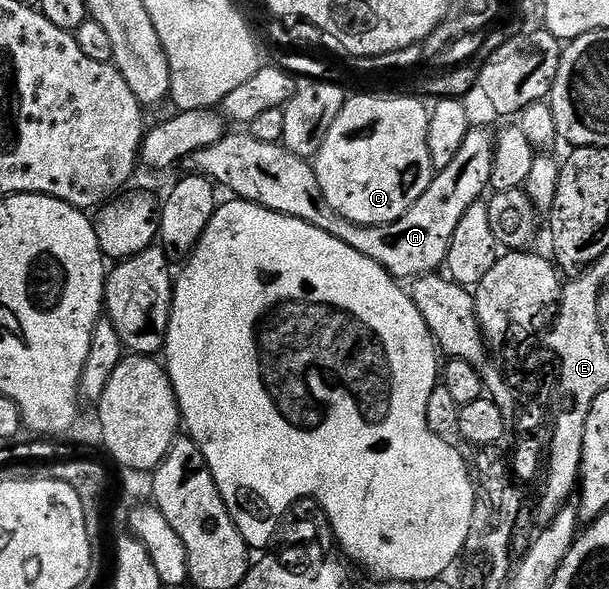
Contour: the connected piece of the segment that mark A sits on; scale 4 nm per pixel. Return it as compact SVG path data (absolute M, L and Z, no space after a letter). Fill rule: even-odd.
M469 130L454 161L433 174L426 193L422 193L398 221L377 227L363 227L330 209L322 185L318 185L316 168L309 160L290 153L280 143L258 141L251 133L225 135L218 145L210 145L191 155L186 167L189 172L199 172L221 188L229 187L235 198L306 221L314 225L314 229L338 237L338 241L350 245L350 249L358 249L362 257L370 257L370 261L382 265L397 281L415 281L421 275L439 272L447 264L450 241L454 241L454 229L458 229L462 213L466 213L470 205L481 202L485 198L484 190L489 190L495 148L493 132Z

